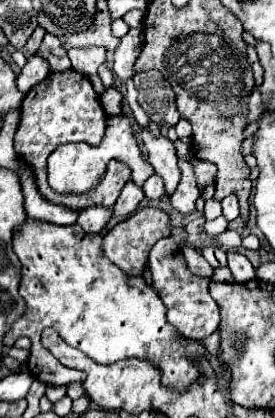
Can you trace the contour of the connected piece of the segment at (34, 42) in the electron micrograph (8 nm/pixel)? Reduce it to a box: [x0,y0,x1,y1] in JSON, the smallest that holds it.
[25,26,46,55]

